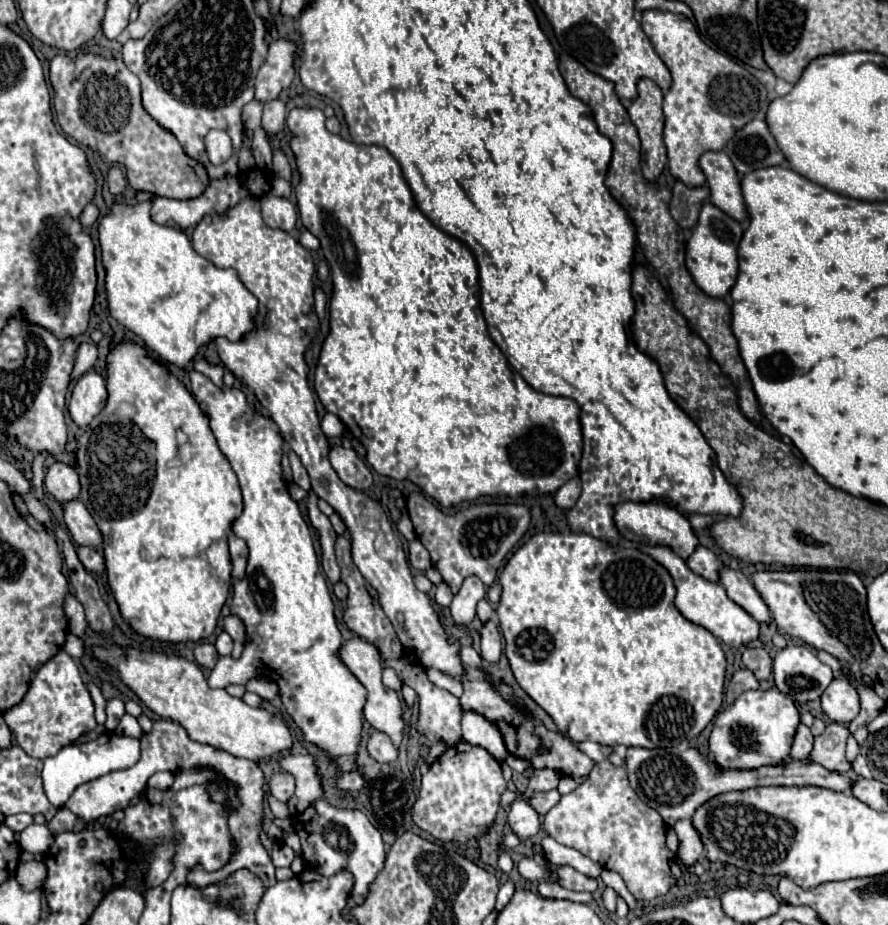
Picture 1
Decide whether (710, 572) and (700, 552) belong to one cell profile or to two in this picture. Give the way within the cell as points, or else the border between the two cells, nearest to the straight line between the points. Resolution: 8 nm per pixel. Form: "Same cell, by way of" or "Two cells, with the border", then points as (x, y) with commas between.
Same cell, by way of (709, 570)

